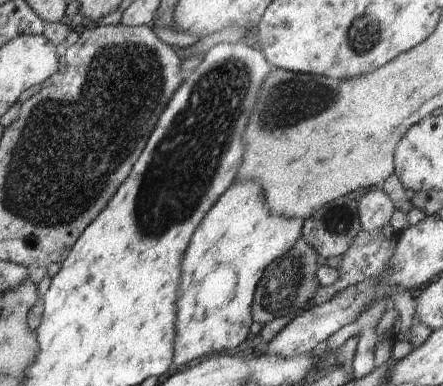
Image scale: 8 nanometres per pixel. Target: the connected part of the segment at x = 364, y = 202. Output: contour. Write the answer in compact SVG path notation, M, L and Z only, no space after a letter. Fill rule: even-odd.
M372 189L361 197L357 197L357 202L362 230L372 233L390 224L395 207L384 190Z

